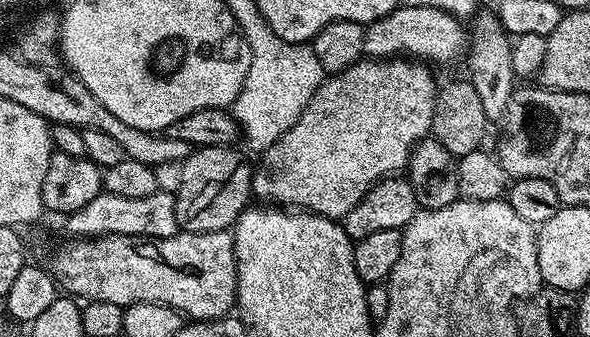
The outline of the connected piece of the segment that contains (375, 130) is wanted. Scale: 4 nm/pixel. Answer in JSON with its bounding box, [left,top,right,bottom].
[252,57,439,219]

